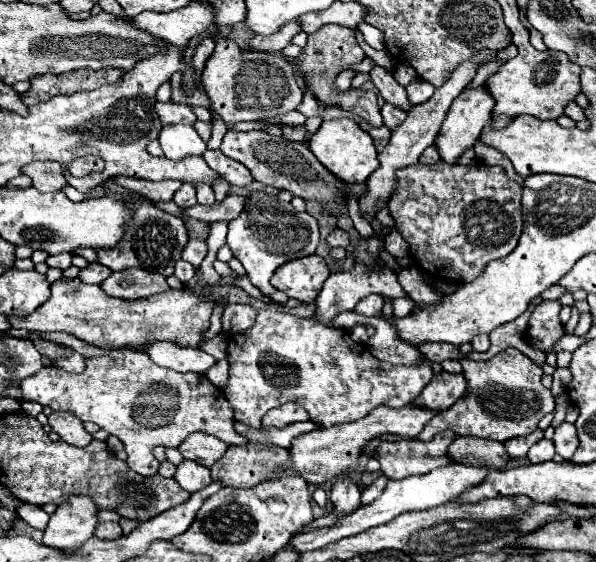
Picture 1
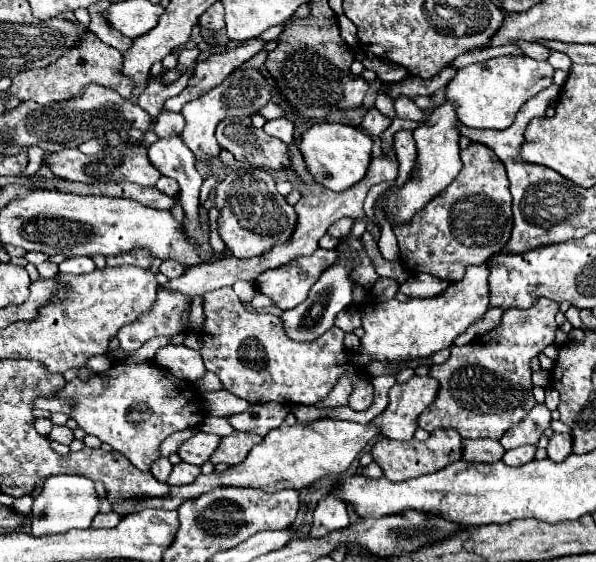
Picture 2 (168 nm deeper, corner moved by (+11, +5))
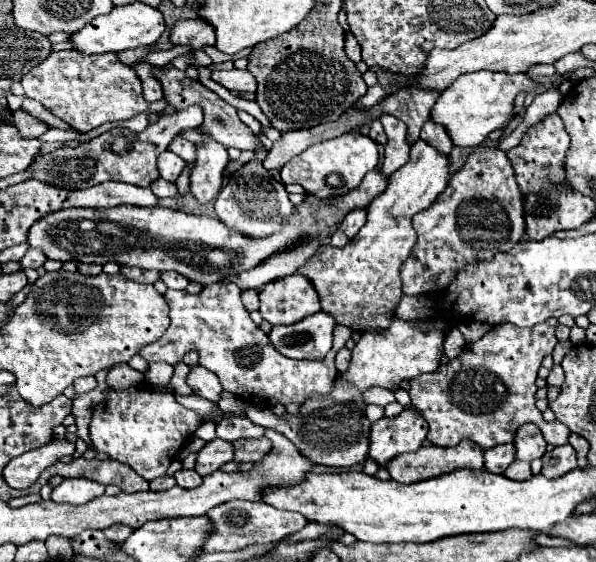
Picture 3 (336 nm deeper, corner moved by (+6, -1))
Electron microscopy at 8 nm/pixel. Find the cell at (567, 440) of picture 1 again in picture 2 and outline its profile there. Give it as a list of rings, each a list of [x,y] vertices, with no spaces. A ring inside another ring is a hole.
[[[553,433],[547,445],[547,457],[553,461],[563,461],[571,455],[571,435],[567,433]]]

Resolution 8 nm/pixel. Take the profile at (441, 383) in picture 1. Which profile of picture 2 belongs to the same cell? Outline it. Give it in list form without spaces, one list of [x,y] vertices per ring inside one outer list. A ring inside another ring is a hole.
[[[411,377],[407,383],[397,383],[389,391],[387,409],[373,419],[381,433],[389,439],[407,441],[417,429],[417,417],[433,403],[439,393],[435,377]]]

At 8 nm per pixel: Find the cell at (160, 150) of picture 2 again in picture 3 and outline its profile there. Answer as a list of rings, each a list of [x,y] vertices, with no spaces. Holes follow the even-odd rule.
[[[164,151],[160,157],[158,157],[158,173],[162,179],[166,181],[176,181],[176,177],[180,175],[180,171],[184,169],[184,161],[172,153],[172,151]]]

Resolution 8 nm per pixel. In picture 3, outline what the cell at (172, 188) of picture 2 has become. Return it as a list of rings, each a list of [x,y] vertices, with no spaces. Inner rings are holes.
[[[156,179],[154,183],[150,183],[150,189],[154,191],[154,195],[158,197],[174,197],[178,191],[176,191],[176,185],[170,183],[170,181],[164,181],[164,179]]]

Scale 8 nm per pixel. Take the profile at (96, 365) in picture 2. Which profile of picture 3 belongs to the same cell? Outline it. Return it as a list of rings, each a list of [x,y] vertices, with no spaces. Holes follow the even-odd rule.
[[[120,363],[108,371],[106,383],[110,389],[130,389],[144,383],[144,373],[134,371],[128,363]]]

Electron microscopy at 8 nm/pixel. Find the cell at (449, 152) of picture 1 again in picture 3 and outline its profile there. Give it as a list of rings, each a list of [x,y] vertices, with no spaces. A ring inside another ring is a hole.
[[[418,139],[412,145],[410,161],[402,165],[388,183],[388,189],[378,195],[368,207],[366,225],[354,235],[348,245],[322,245],[306,265],[296,273],[304,275],[316,289],[322,311],[334,315],[340,325],[354,331],[386,329],[394,317],[394,307],[402,299],[400,267],[416,243],[412,217],[428,209],[448,185],[448,157]]]

